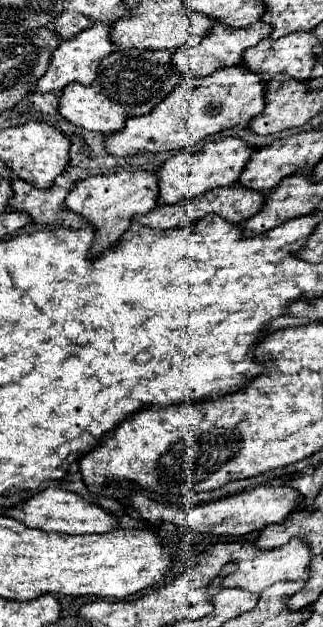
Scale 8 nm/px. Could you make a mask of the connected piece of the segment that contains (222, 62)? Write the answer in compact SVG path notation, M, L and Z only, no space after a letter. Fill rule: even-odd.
M263 21L253 23L251 27L243 27L243 29L229 29L229 27L223 27L223 25L215 25L215 27L211 27L211 31L205 35L205 39L199 45L195 45L195 47L179 47L173 53L171 61L185 77L207 77L213 71L219 71L223 67L239 65L241 59L243 59L243 51L247 47L253 47L261 39L269 37L269 33L271 33L271 27L267 23L263 23Z

